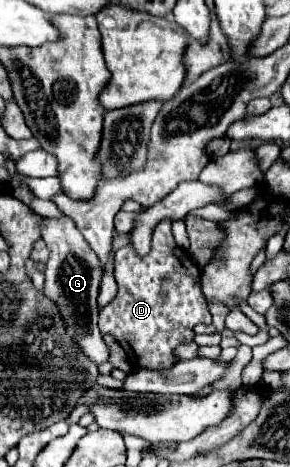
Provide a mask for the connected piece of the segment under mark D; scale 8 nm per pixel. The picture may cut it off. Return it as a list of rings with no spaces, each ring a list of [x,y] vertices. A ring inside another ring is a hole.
[[[159,221],[153,231],[151,251],[145,257],[135,255],[131,243],[115,253],[117,295],[99,311],[101,335],[113,335],[123,349],[129,349],[127,357],[137,367],[173,367],[177,363],[173,351],[193,341],[193,327],[197,323],[211,323],[211,313],[199,287],[199,271],[189,253],[177,247],[171,235],[171,221]]]

